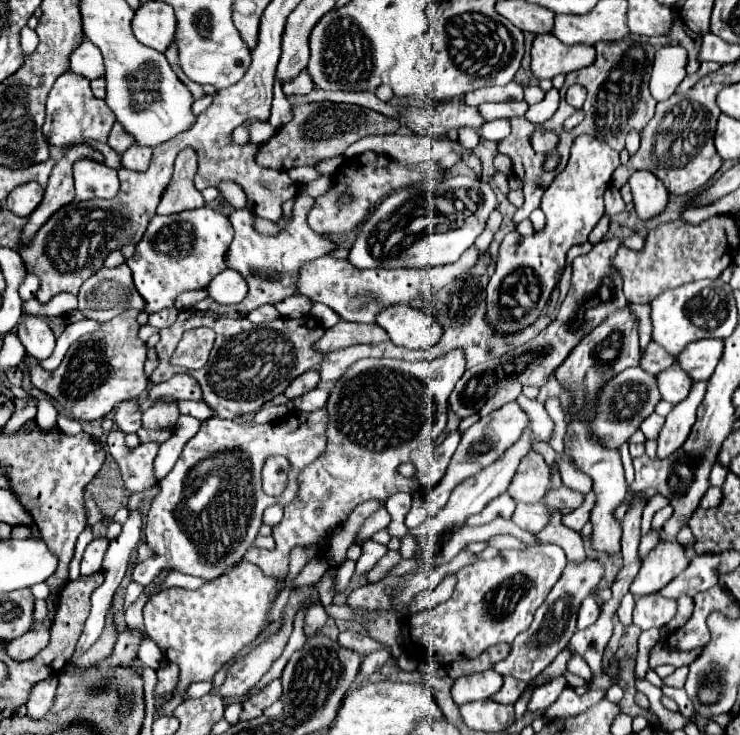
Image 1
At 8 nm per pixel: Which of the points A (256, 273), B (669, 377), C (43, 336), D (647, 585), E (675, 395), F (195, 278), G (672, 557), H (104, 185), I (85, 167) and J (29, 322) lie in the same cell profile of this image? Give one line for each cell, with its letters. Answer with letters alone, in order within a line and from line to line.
A
B E
C J
D G
F
H I

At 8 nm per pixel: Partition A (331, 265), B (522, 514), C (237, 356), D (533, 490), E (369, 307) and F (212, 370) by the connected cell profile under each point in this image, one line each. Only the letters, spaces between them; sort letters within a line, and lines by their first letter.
A E
B
C F
D

